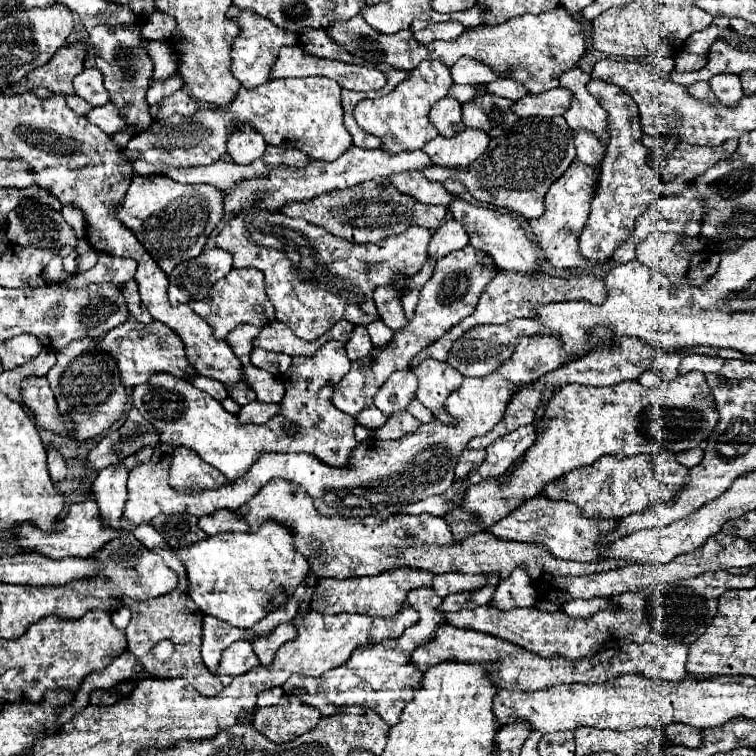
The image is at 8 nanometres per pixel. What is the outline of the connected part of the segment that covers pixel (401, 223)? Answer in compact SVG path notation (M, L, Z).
M373 178L369 182L361 182L349 190L335 190L333 194L321 194L321 198L313 198L313 202L289 202L289 206L285 206L285 210L281 210L285 216L301 216L307 222L315 224L315 226L323 226L325 230L329 230L335 236L341 236L349 242L357 242L357 244L375 244L387 236L395 236L405 232L409 226L425 226L429 230L437 228L441 222L445 222L447 208L441 205L422 204L409 198L405 194L401 194L391 182L389 178Z

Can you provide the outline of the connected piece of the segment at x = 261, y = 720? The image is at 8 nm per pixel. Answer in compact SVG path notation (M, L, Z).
M283 696L273 708L257 708L253 726L271 742L289 742L317 726L321 712L299 702L295 696Z

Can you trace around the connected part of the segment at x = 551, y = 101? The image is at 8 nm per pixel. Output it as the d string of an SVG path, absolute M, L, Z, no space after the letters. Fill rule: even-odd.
M553 88L545 94L527 94L525 98L517 100L513 104L513 112L517 112L521 118L525 116L561 116L569 108L571 102L569 90L565 88Z

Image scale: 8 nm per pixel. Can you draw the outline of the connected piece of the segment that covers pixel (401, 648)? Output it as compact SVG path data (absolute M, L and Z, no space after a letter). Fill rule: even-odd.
M419 588L409 592L407 600L421 616L419 622L413 624L411 628L405 630L405 634L399 640L387 640L381 644L369 644L365 648L357 648L349 662L345 662L339 668L329 670L323 678L311 678L311 676L299 676L293 674L285 682L285 692L291 694L291 690L297 688L307 688L309 694L323 696L327 698L329 704L333 706L365 706L377 712L389 726L395 726L399 722L401 710L405 708L407 702L413 700L413 690L421 686L423 672L409 662L409 654L413 654L415 646L421 646L421 642L429 642L433 638L433 630L441 622L445 622L445 614L437 612L437 606L443 602L431 588Z

